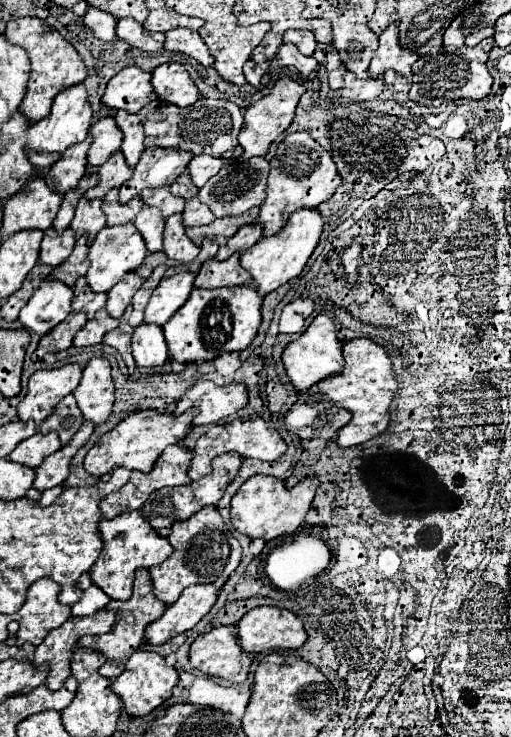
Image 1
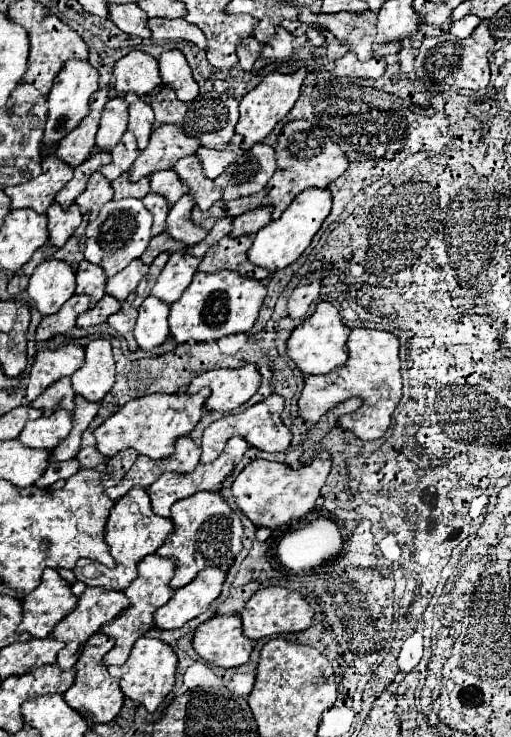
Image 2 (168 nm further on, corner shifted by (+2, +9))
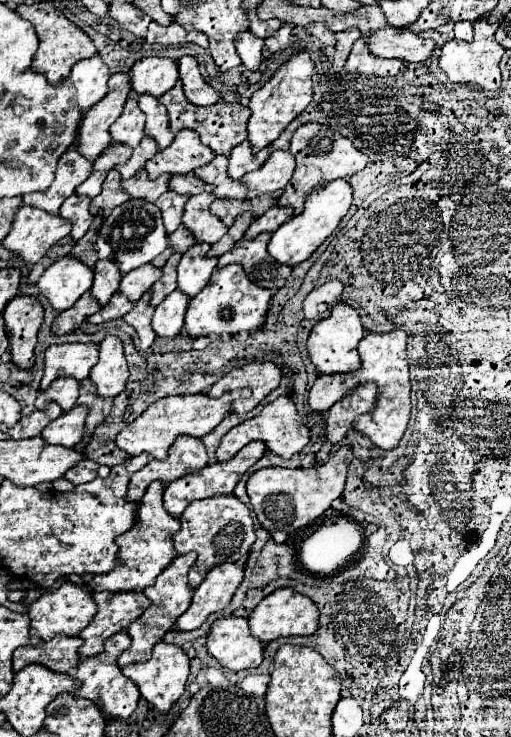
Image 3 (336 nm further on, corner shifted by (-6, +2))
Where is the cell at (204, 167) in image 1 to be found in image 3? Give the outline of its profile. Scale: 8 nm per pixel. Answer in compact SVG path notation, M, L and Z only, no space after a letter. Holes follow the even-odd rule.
M245 140L245 142L237 144L237 146L233 148L231 156L229 156L229 176L235 178L235 180L239 180L239 178L243 178L247 172L259 170L259 168L265 164L267 158L269 158L269 150L267 150L267 148L263 148L263 150L257 152L257 154L253 154L251 148L249 148L249 142Z

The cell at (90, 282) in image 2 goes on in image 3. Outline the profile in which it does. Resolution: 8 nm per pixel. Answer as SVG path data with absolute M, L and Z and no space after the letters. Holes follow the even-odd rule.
M97 260L95 264L95 282L91 288L91 294L97 298L101 306L109 302L109 298L117 292L121 282L121 272L113 260Z

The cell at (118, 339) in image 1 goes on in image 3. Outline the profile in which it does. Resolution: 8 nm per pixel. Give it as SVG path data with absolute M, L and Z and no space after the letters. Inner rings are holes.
M147 290L147 292L139 298L139 302L135 302L135 308L133 308L127 316L123 316L123 320L137 330L139 340L141 340L141 350L147 350L147 348L153 344L153 340L157 338L157 336L155 336L155 330L151 328L153 306L149 304L149 300L151 300L151 290Z

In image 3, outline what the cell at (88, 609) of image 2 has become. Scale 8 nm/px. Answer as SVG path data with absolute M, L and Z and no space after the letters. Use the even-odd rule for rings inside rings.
M107 590L95 592L93 600L99 610L91 624L81 630L81 638L85 640L79 648L81 658L97 656L103 652L103 642L115 634L125 630L133 620L137 620L149 606L151 600L145 598L143 592L117 592L111 594Z

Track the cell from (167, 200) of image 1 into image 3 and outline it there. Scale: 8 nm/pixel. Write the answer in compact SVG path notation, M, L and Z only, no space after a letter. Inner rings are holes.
M193 172L183 174L183 176L173 176L169 182L169 190L175 190L177 194L201 194L201 192L211 192L211 184L203 184Z

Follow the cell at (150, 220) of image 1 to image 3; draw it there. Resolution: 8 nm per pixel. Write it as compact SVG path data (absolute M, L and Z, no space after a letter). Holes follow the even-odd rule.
M167 190L165 194L161 194L157 198L157 206L161 208L163 212L163 222L165 222L165 228L167 228L167 234L171 234L179 224L181 224L181 218L183 218L183 208L187 204L191 196L189 194L177 194L177 192L171 192Z

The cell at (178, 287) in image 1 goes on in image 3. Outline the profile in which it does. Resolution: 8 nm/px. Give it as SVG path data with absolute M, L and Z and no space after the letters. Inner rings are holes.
M195 242L181 258L177 272L179 272L179 290L185 292L189 298L197 296L205 284L209 282L215 266L217 266L217 258L207 258L207 250L211 248L211 244L205 242Z

